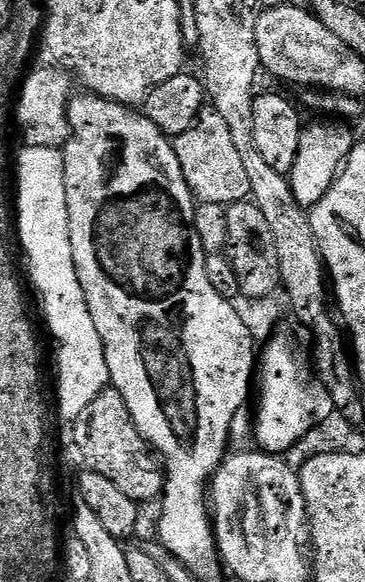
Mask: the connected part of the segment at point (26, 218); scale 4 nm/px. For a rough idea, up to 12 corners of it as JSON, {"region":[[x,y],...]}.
{"region":[[22,148],[17,238],[59,342],[60,420],[111,382],[73,261],[63,152]]}

